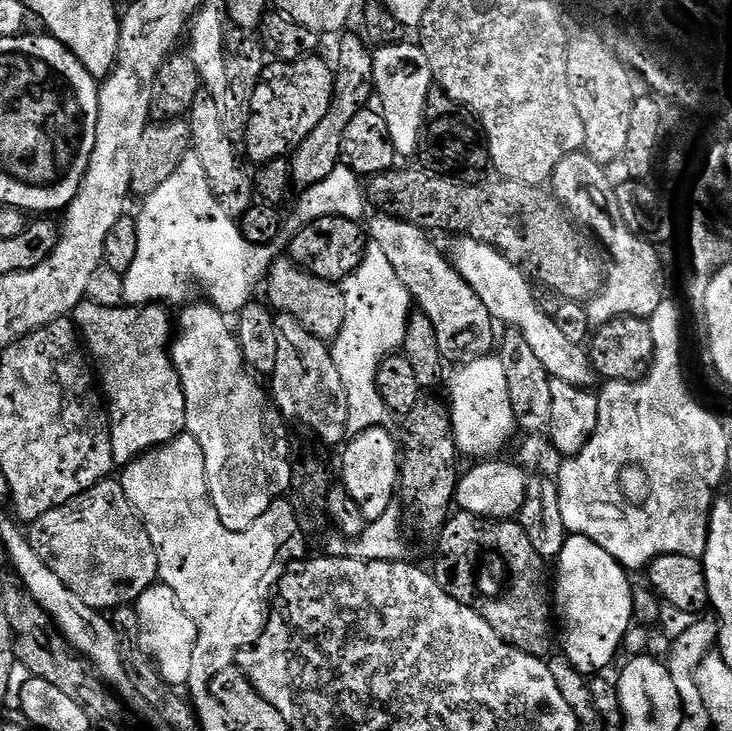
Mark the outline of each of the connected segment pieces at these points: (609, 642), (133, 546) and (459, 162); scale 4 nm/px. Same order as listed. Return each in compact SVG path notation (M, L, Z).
M569 535L568 541L562 546L562 554L558 558L558 563L554 568L554 604L558 609L558 620L564 623L564 648L562 648L562 655L567 658L577 670L585 676L585 678L595 677L597 674L605 671L604 667L611 662L616 656L616 651L621 651L624 643L624 635L628 633L629 628L634 624L634 584L628 581L630 576L629 569L624 568L613 556L606 554L606 550L602 550L602 546L598 546L598 542L594 542L585 536Z
M115 479L100 481L90 490L78 494L70 502L42 514L42 518L31 521L26 535L30 546L66 582L86 606L97 610L115 610L124 605L131 605L151 584L157 583L158 554L154 550L154 542L150 542L150 534L144 529L136 507L128 501L122 486Z
M433 90L428 95L428 105L424 111L418 160L427 171L435 172L438 176L453 176L467 184L479 184L490 172L488 138L470 109L454 102L445 92Z

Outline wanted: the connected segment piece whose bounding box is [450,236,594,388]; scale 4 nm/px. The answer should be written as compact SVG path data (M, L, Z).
M469 236L456 238L452 244L452 252L450 251L450 259L460 277L471 286L474 294L478 294L478 298L482 298L493 321L504 326L515 326L520 330L527 345L534 350L535 357L545 366L552 380L577 384L579 388L591 385L594 369L589 353L581 345L569 342L562 330L558 330L555 319L540 309L539 302L532 297L533 285L529 277L514 267L498 250Z

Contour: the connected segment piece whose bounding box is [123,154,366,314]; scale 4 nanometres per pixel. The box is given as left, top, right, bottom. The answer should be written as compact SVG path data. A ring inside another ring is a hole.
M189 154L186 159L154 190L154 194L143 197L140 208L140 216L135 217L138 226L138 254L134 258L134 266L130 266L124 277L124 304L128 306L147 306L157 302L168 302L175 296L180 296L192 280L204 291L203 299L213 304L218 311L225 314L238 314L248 304L253 303L253 296L260 284L265 281L273 262L279 259L286 249L311 222L318 218L338 216L361 221L365 216L366 192L359 176L344 165L337 165L329 177L314 186L305 189L293 208L292 212L285 215L280 223L278 237L271 244L258 246L246 242L244 235L240 233L239 223L233 217L222 210L222 206L214 198L214 190L210 190L210 182L206 178L206 170L202 170L202 162L198 162L195 154Z

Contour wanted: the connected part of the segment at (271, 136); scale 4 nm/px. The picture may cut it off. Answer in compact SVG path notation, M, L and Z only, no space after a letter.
M320 54L303 56L300 60L281 60L269 63L256 84L256 89L250 102L248 125L244 128L242 137L243 155L249 161L252 159L253 165L259 166L271 160L287 157L295 152L298 145L310 134L310 130L314 130L314 126L318 126L318 122L322 122L322 118L326 118L326 110L330 110L333 90L333 65L329 61L327 64L320 57Z

